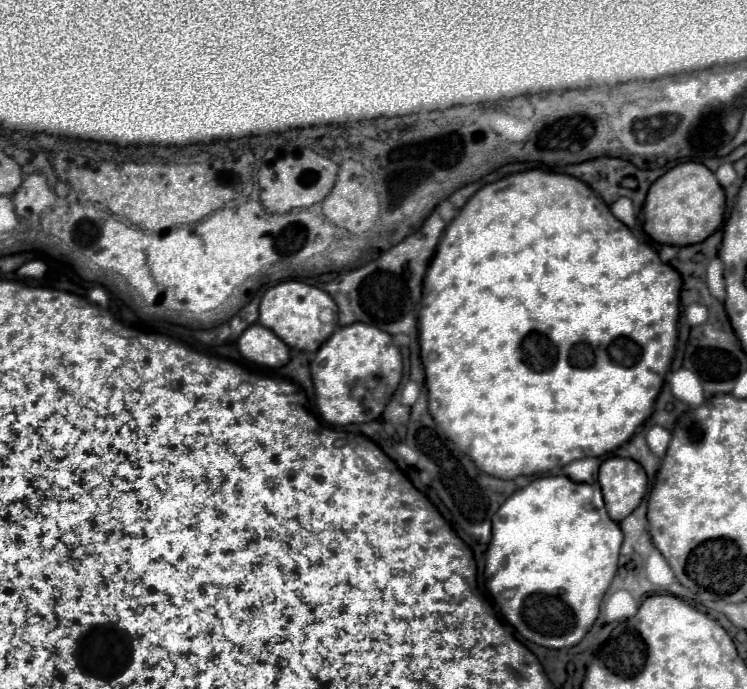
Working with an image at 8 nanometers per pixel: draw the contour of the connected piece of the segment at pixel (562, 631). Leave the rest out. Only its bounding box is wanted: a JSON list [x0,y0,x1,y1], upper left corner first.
[484,476,623,648]

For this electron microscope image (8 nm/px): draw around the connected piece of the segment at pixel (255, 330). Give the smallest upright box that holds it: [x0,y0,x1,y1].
[238,324,290,368]

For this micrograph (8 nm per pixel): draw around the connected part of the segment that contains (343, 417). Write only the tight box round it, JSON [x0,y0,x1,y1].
[310,322,402,426]

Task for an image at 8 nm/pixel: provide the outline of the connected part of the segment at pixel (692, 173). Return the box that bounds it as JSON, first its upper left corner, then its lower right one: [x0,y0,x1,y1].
[644,162,724,246]

